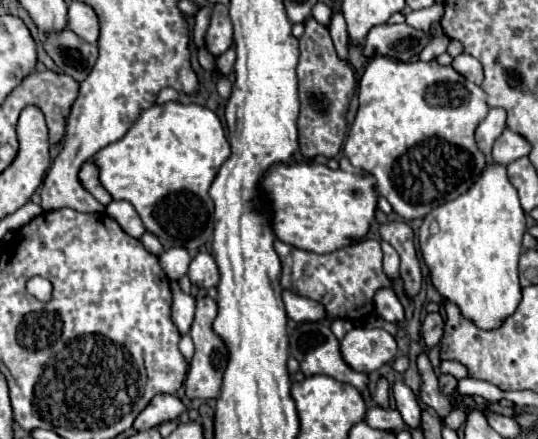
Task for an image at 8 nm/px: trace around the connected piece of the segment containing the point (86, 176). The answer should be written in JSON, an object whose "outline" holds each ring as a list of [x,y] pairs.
{"outline":[[[93,160],[91,162],[85,162],[83,166],[81,166],[81,172],[79,172],[79,180],[81,180],[81,184],[101,202],[101,204],[109,204],[113,198],[109,196],[109,192],[105,192],[105,188],[101,188],[101,182],[97,180],[97,166],[93,164]]]}

